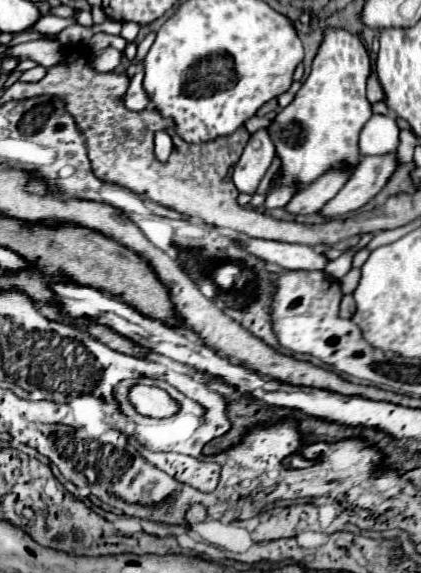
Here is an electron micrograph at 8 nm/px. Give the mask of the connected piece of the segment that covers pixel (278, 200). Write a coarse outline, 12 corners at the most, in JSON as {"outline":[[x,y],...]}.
{"outline":[[281,186],[265,196],[265,208],[279,208],[297,190]]}

